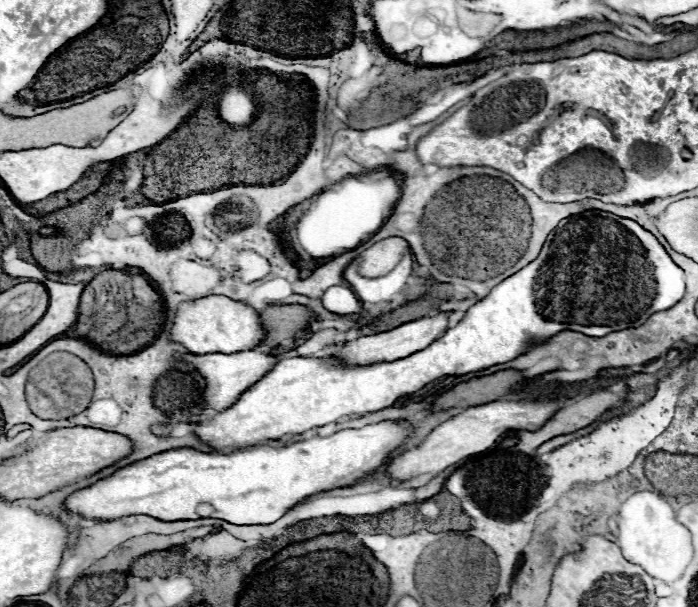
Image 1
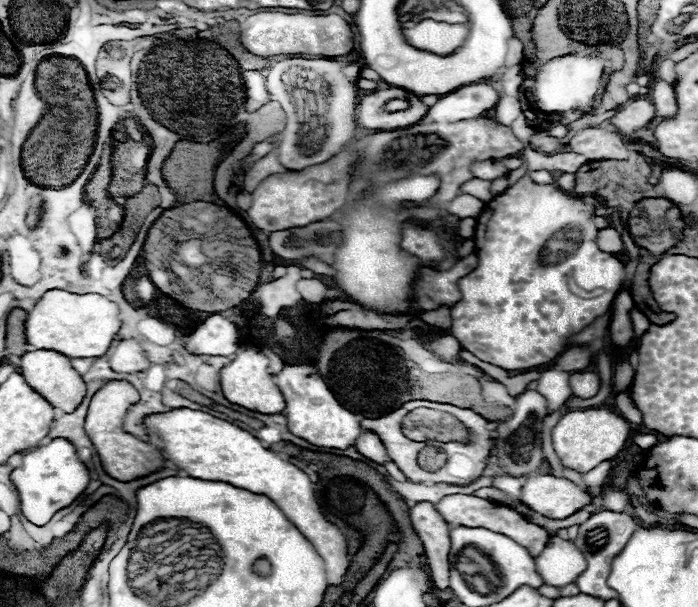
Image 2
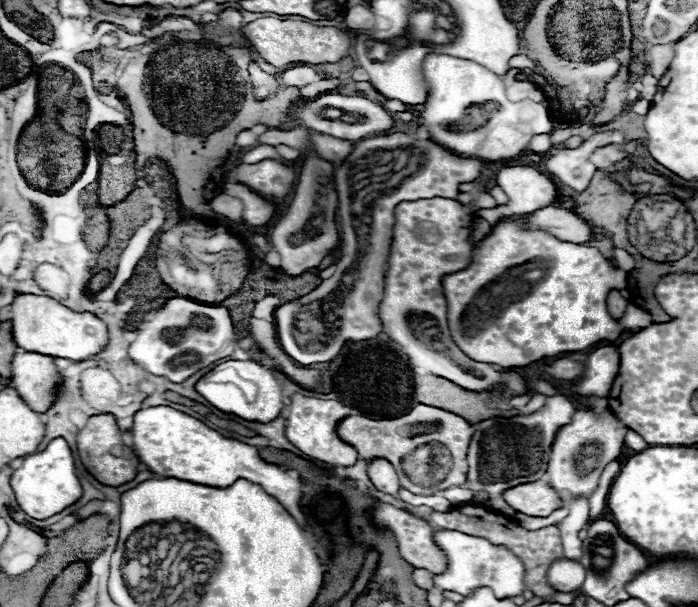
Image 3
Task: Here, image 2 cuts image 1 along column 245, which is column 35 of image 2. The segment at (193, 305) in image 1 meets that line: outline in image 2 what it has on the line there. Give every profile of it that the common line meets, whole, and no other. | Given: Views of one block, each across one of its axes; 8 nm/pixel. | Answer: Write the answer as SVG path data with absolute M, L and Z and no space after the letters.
M48 290L28 312L24 322L26 342L34 350L54 350L68 358L100 358L120 330L118 306L98 294L72 294Z

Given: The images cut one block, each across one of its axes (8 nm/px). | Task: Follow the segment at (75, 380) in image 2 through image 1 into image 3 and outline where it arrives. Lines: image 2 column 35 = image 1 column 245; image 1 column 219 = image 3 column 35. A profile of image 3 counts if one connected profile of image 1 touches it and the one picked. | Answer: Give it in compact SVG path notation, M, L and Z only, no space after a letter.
M18 350L12 360L10 386L36 412L46 412L54 402L54 390L60 382L52 356Z

